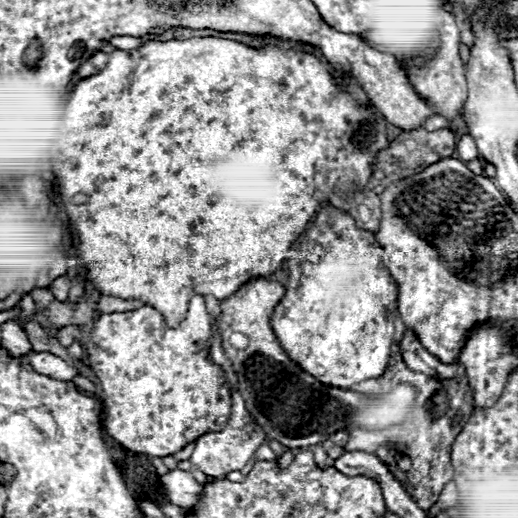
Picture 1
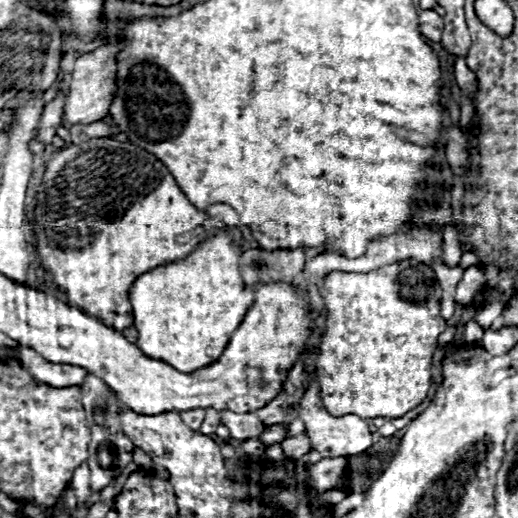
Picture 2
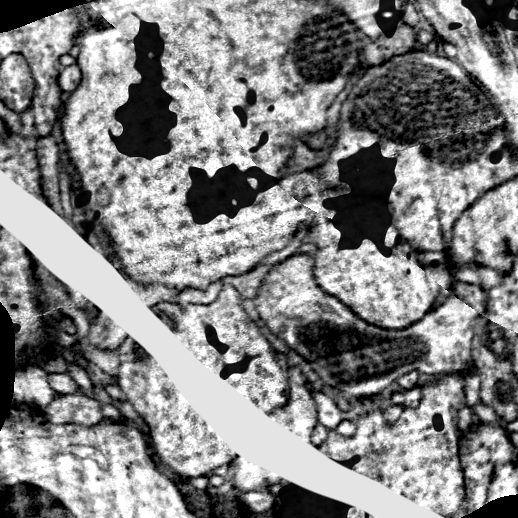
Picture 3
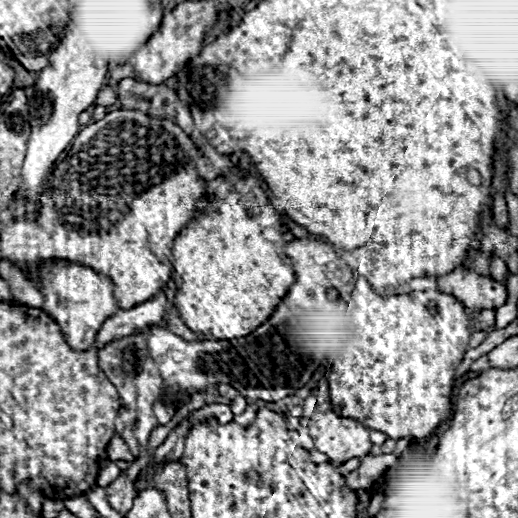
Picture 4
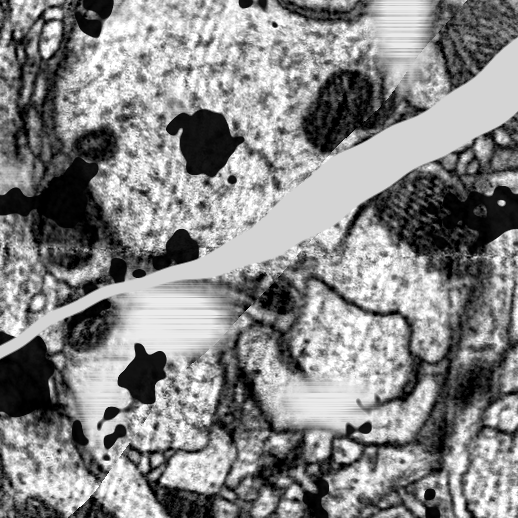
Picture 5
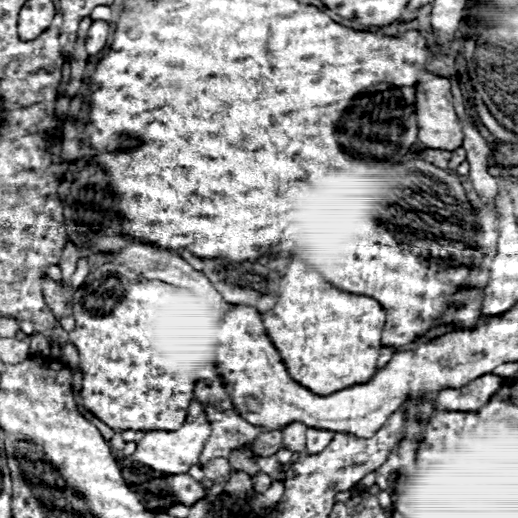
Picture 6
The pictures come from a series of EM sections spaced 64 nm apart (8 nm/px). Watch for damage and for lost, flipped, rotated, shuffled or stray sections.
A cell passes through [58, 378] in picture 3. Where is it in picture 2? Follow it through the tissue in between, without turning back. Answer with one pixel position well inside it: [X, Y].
[489, 313]

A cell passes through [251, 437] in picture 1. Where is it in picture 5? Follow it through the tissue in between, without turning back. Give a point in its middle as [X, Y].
[205, 472]

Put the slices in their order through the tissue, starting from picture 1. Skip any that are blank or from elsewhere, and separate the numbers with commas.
1, 4, 3, 2, 6, 5

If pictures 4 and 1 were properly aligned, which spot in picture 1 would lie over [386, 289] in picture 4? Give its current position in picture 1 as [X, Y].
[174, 307]

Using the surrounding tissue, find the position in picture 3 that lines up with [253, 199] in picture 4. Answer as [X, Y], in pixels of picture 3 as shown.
[293, 183]

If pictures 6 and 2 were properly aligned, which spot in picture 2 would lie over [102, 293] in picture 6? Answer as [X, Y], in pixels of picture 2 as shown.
[412, 283]

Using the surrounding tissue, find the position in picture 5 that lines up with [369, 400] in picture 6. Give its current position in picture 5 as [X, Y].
[399, 415]

